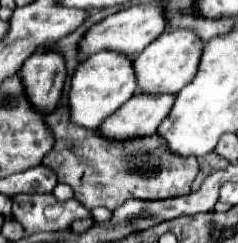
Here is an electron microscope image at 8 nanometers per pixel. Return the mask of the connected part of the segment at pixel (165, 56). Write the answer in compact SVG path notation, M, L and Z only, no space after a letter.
M174 29L162 33L134 59L138 89L146 93L178 93L184 85L188 85L196 77L202 49L204 49L202 39L194 35L194 31L190 29Z

